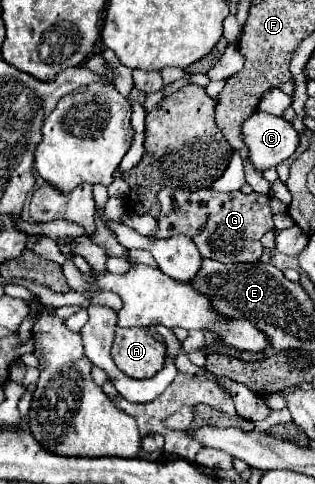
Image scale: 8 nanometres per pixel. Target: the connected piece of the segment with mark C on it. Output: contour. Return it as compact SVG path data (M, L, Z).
M255 111L243 123L243 141L249 147L249 161L257 171L277 167L299 147L299 133L293 123L263 111Z

